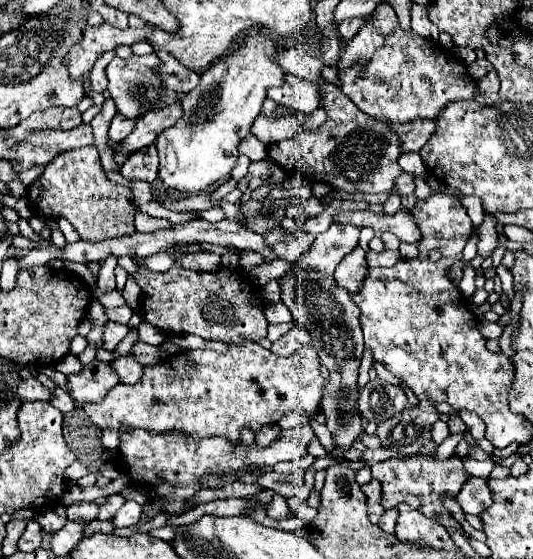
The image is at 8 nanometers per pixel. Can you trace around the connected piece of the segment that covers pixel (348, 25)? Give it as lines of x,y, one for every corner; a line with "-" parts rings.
362,18
344,20
344,22
338,26
338,32
340,32
342,40
344,40
344,42
348,42
348,40
352,40
352,38
356,36
356,32
358,32
358,28
360,28
360,26
362,26

